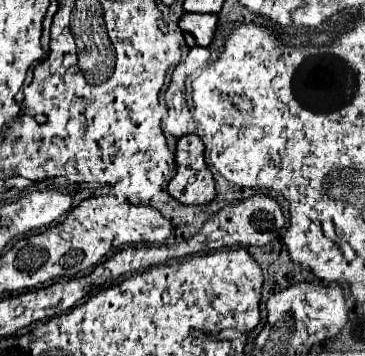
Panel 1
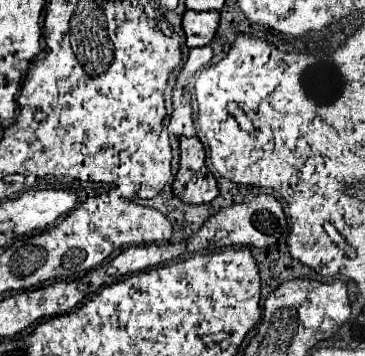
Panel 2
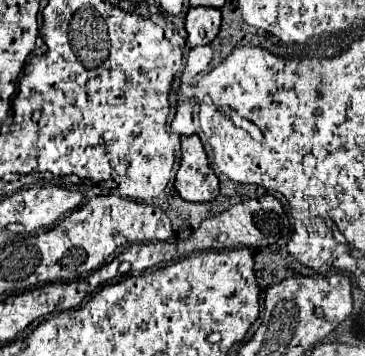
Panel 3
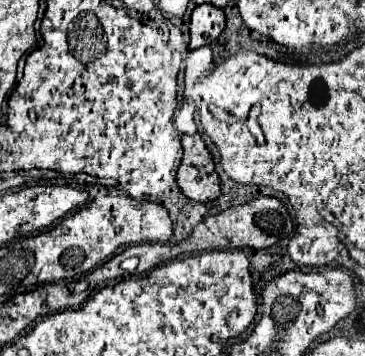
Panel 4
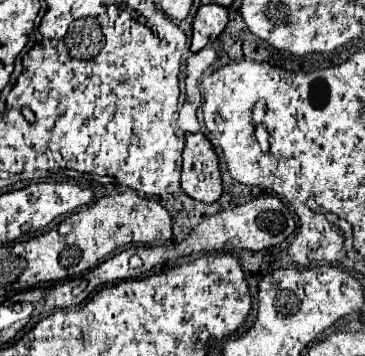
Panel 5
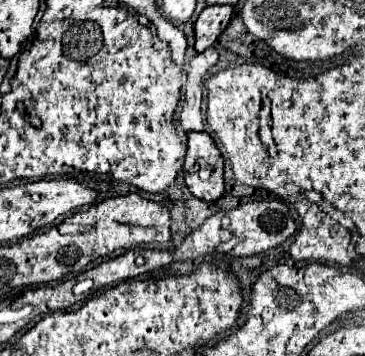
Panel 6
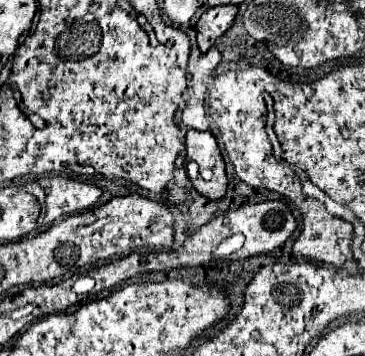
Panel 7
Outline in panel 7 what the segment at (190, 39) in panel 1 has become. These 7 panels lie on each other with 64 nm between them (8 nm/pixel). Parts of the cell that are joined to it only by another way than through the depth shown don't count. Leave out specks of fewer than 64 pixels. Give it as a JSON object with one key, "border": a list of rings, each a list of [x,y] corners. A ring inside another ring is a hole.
{"border":[[[214,6],[200,16],[196,24],[196,32],[198,32],[198,46],[202,54],[208,52],[216,42],[216,38],[220,38],[234,24],[236,12],[238,6]]]}

